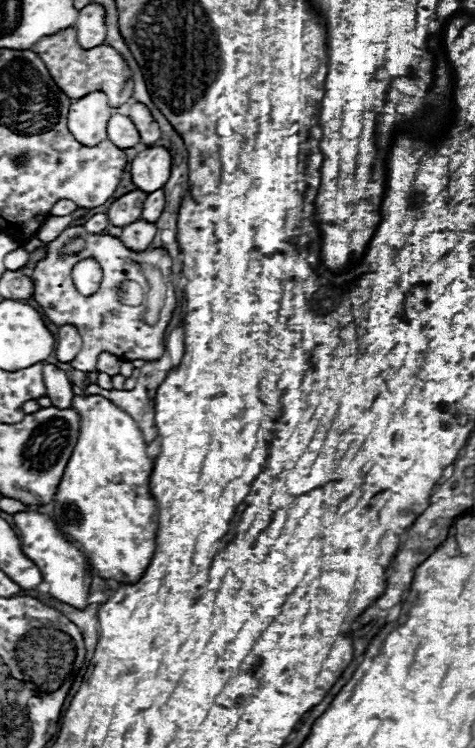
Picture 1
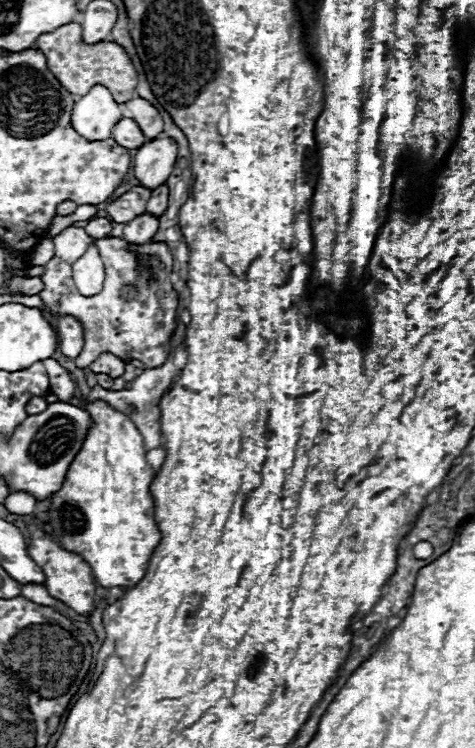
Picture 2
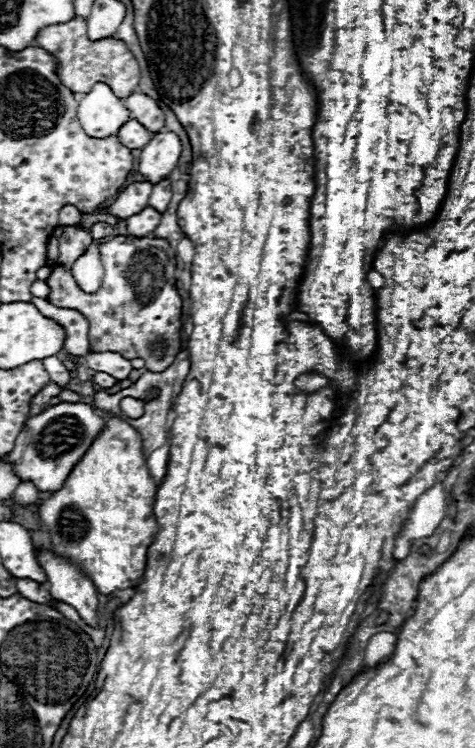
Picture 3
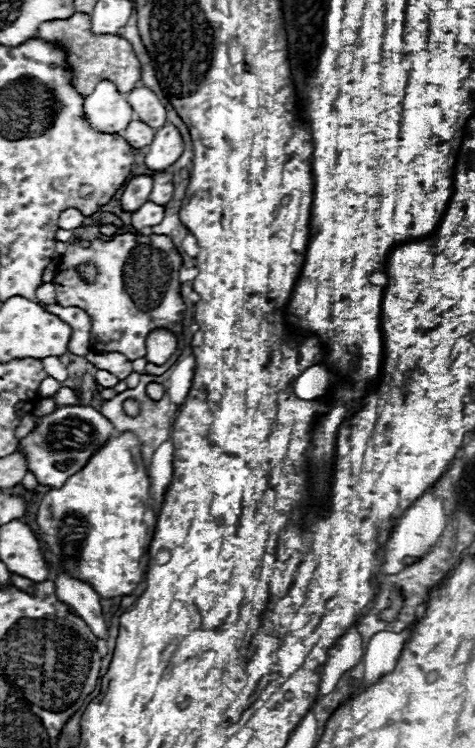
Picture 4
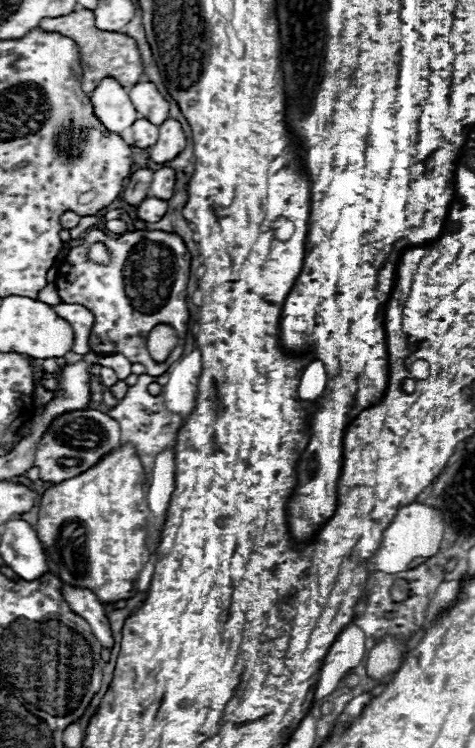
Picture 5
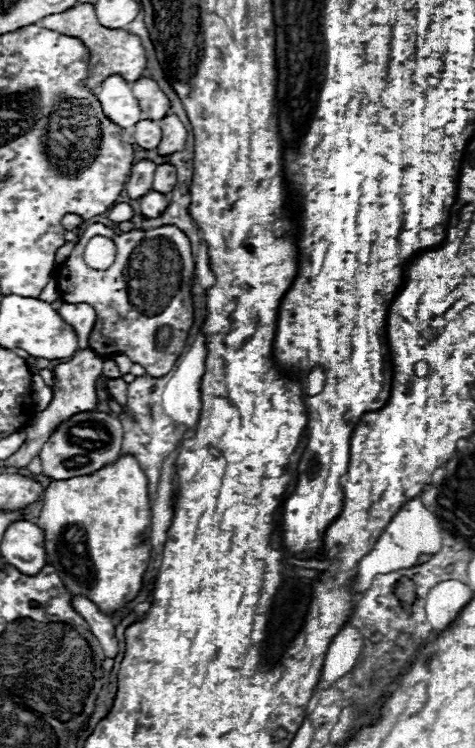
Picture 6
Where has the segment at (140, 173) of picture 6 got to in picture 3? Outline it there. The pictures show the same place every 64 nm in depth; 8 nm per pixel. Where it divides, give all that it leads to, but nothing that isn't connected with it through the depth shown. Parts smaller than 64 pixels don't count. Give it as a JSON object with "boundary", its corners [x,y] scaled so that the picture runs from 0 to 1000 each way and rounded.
{"boundary":[[[312,241],[278,243],[269,251],[257,254],[248,267],[223,283],[244,291],[274,291],[274,289],[291,286],[291,281],[299,281],[312,273],[316,257],[320,257],[320,246]]]}

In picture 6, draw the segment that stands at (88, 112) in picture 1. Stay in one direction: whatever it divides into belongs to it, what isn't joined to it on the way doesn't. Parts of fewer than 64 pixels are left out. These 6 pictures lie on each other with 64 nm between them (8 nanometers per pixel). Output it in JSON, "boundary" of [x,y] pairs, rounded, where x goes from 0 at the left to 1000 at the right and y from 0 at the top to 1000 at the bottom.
{"boundary":[[[248,99],[223,104],[211,112],[206,134],[215,136],[215,147],[223,147],[223,155],[253,168],[278,171],[286,163],[299,160],[299,147],[278,126],[278,115]]]}

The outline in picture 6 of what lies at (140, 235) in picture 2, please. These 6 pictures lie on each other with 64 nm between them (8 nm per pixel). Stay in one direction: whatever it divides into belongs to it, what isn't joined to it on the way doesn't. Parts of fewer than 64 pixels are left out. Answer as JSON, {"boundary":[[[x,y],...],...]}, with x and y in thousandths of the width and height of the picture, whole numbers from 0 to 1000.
{"boundary":[[[316,254],[295,265],[295,286],[307,291],[333,291],[333,286],[341,286],[341,281],[349,281],[354,273],[358,273],[354,262]]]}

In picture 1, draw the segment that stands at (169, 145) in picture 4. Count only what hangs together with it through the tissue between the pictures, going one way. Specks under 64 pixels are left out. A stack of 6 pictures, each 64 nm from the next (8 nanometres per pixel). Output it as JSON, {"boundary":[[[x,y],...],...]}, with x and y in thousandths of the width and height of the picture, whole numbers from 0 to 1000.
{"boundary":[[[312,195],[274,219],[278,243],[303,257],[337,254],[362,230],[362,206],[349,195]]]}

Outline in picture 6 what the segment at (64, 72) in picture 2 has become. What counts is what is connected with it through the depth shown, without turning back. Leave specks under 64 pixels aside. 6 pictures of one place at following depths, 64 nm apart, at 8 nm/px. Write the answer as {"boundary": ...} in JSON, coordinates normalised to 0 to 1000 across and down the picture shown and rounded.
{"boundary":[[[160,5],[156,11],[147,11],[139,16],[105,19],[97,24],[88,24],[80,32],[88,37],[118,40],[126,45],[160,48],[181,59],[181,64],[194,72],[189,75],[189,99],[185,99],[185,107],[181,107],[181,112],[189,118],[202,118],[211,110],[219,110],[236,99],[253,99],[257,104],[265,104],[265,110],[282,110],[307,94],[307,70],[303,70],[303,61],[299,61],[295,51],[265,43],[265,40],[236,40],[236,37],[215,35],[202,24],[198,5]]]}

